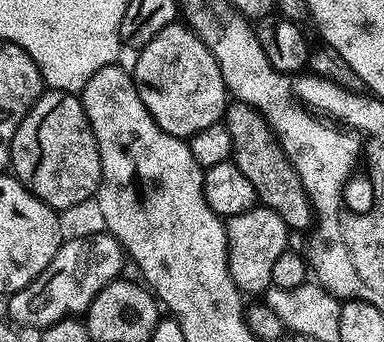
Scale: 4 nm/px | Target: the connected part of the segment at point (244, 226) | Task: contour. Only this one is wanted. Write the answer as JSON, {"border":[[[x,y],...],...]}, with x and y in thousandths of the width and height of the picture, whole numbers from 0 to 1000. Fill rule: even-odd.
{"border":[[[677,599],[643,623],[594,632],[583,655],[586,690],[596,708],[596,804],[625,851],[646,860],[651,851],[659,868],[677,865],[706,836],[706,787],[727,740],[745,734],[758,667],[742,655],[737,635],[727,635],[727,623]]]}

